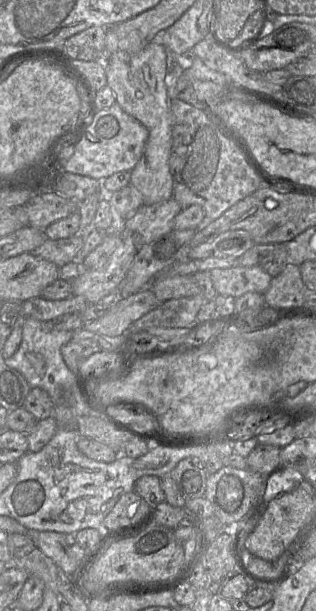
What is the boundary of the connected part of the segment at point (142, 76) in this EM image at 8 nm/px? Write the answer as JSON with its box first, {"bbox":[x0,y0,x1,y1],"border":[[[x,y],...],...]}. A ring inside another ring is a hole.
{"bbox":[104,40,170,205],"border":[[[156,40],[135,55],[116,52],[104,64],[107,86],[114,93],[115,103],[145,129],[145,142],[139,160],[128,173],[129,190],[140,205],[166,201],[169,199],[167,155],[170,137],[166,49]]]}

